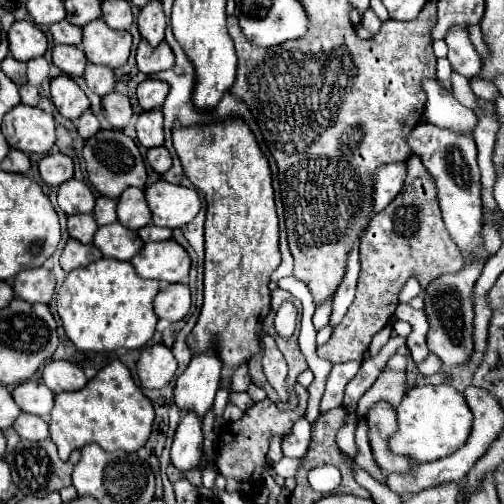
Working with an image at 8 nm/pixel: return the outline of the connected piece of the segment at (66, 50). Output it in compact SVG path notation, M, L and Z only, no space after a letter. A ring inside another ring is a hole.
M54 45L54 59L52 63L62 69L70 77L78 77L84 73L88 59L84 57L84 51L74 45Z

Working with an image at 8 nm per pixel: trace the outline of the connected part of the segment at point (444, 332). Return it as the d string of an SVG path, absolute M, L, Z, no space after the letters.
M476 261L472 265L462 267L460 273L444 275L432 281L426 289L426 313L430 317L430 331L428 331L428 349L434 353L444 365L466 365L472 357L474 341L472 341L472 329L474 329L474 307L472 307L472 289L476 279L480 277L482 261Z

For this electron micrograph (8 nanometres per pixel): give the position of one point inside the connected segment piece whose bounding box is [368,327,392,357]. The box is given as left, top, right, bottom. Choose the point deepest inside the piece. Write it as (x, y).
(379, 340)

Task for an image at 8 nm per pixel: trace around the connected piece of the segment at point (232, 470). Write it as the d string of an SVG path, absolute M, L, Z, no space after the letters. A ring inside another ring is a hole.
M300 383L295 384L298 397L298 407L296 409L278 409L269 398L254 403L242 419L228 423L226 425L226 435L228 435L228 449L218 449L216 453L216 469L220 475L226 477L228 493L238 493L246 499L254 499L260 489L264 487L262 481L262 469L266 465L266 453L268 453L268 435L286 435L292 429L292 423L302 417L302 413L307 410L309 394L307 388Z

